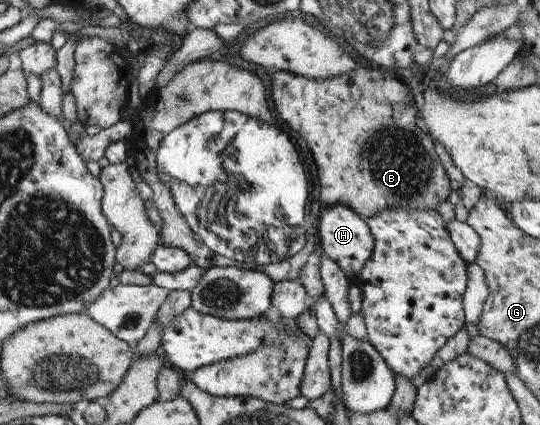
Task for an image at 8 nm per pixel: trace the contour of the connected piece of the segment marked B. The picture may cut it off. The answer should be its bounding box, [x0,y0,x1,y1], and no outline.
[271,67,453,218]

